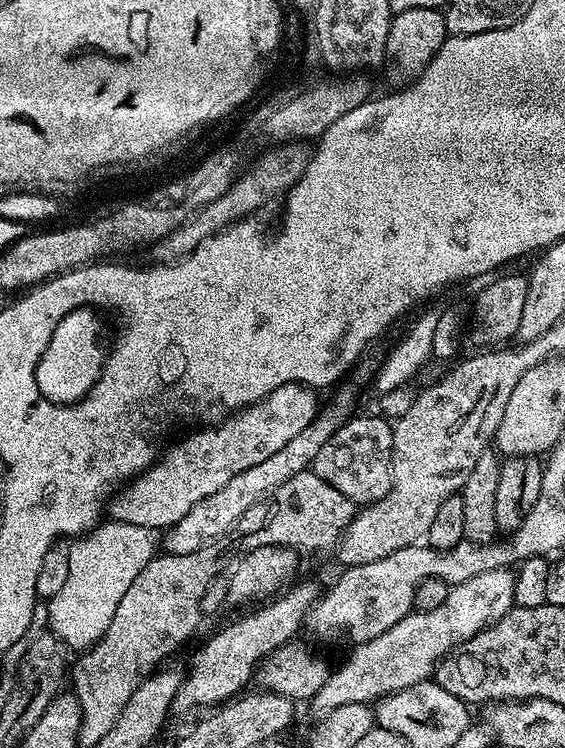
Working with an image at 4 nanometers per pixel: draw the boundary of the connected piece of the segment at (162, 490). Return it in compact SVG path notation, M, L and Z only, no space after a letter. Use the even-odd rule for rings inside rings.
M303 384L278 386L269 396L263 396L257 404L249 404L235 414L219 421L215 426L204 426L201 432L192 432L180 440L168 453L161 455L139 476L127 481L109 499L106 512L113 520L153 530L167 530L178 522L202 498L210 498L234 474L266 462L270 454L278 454L290 438L294 438L306 426L312 424L318 411L317 393ZM228 432L232 440L223 440Z

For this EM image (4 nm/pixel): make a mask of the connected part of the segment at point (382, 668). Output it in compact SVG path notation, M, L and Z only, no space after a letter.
M499 568L498 570L486 570L486 574L478 574L474 578L466 578L466 582L453 584L448 589L446 602L438 606L438 610L429 612L417 612L415 610L408 613L386 634L378 634L378 638L367 640L365 644L355 645L348 656L348 661L340 669L329 671L328 680L318 690L318 694L313 696L311 707L320 708L324 712L334 710L338 706L347 704L371 705L380 699L381 696L389 696L392 692L397 692L403 688L409 688L415 684L421 684L435 673L437 664L457 648L462 642L474 638L484 628L490 627L494 622L498 622L513 608L515 571L512 568Z

